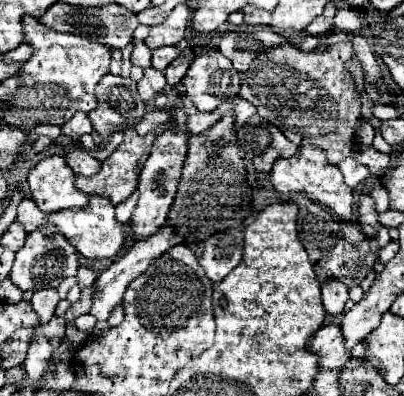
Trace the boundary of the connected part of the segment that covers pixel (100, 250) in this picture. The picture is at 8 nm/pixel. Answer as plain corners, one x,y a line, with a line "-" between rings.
92,195
88,199
86,207
80,209
66,209
66,211
58,211
52,215
42,215
42,211
38,211
36,203
32,203
30,199
24,199
18,205
18,217
16,217
24,229
30,233
34,229
40,229
44,235
54,237
56,233
64,235
68,239
68,243
84,257
88,259
112,259
122,251
124,239
126,239
126,231
128,225
120,225
114,219
114,205
110,205
110,201
106,197
98,197

